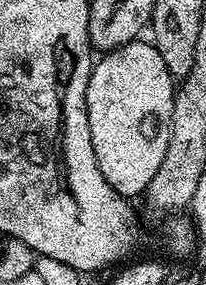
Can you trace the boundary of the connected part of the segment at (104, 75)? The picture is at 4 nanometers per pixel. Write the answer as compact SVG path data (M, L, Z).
M135 40L115 50L105 51L102 58L93 63L86 107L88 108L88 128L92 132L92 148L96 152L96 164L104 172L104 180L127 200L145 195L152 176L156 176L160 163L164 161L164 152L168 152L170 121L176 93L176 80L168 72L168 64L160 57L153 41Z

